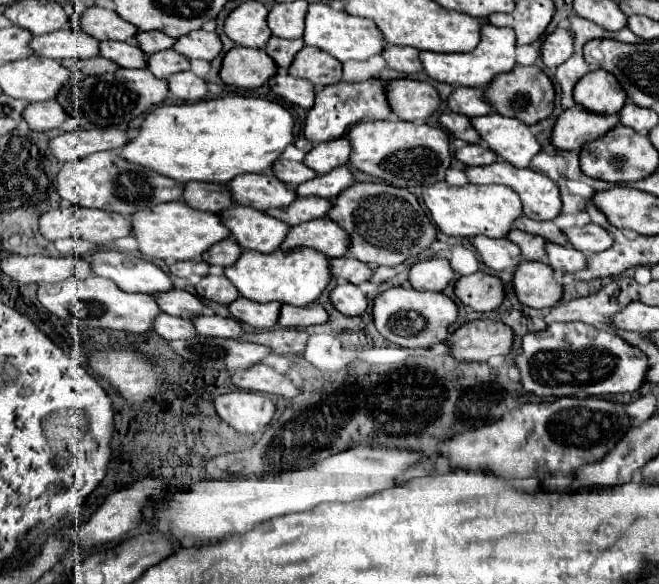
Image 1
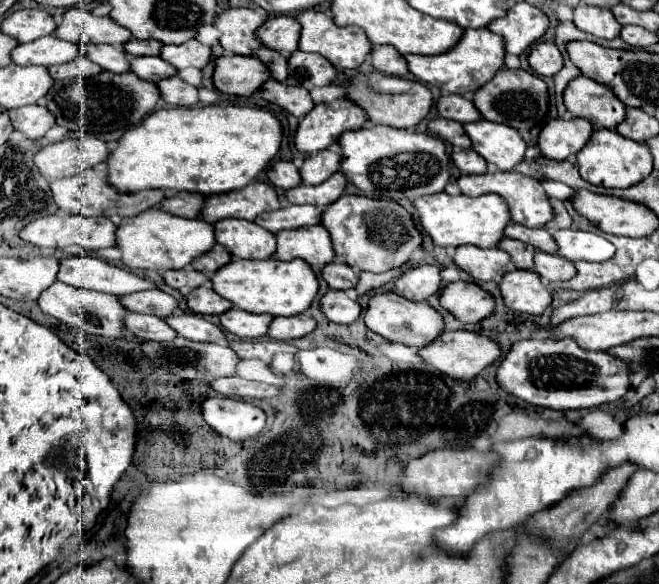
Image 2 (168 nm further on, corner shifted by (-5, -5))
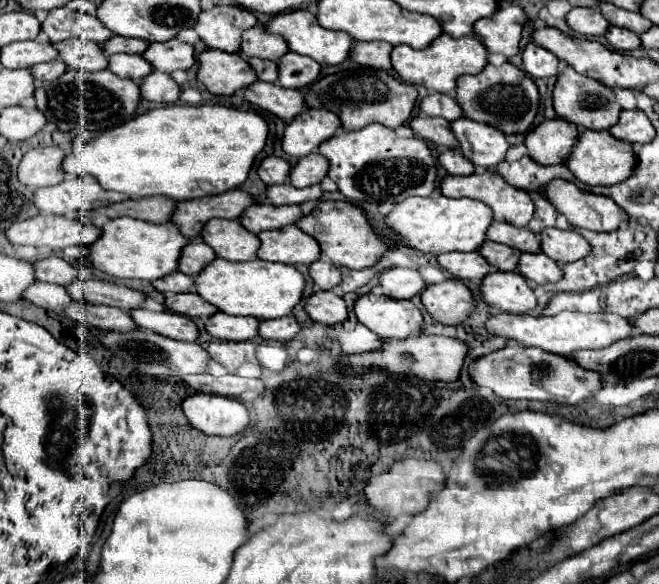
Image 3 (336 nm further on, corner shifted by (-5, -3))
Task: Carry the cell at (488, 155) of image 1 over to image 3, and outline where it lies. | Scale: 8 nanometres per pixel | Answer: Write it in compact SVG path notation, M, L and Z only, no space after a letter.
M442 149L438 161L450 175L472 175L474 173L472 161L468 161L460 149Z

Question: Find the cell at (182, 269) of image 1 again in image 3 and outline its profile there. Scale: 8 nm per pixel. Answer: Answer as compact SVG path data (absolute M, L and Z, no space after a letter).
M174 271L174 273L166 275L166 277L160 277L160 279L152 281L152 285L154 285L158 291L162 291L162 293L166 293L166 291L188 293L188 291L194 291L194 289L196 289L196 287L194 287L194 277L188 277L188 275L180 273L180 271Z

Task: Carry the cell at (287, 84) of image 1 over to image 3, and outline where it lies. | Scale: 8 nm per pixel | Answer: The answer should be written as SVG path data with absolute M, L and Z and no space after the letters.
M256 81L242 91L242 97L252 105L278 115L280 119L294 119L304 105L304 93L298 89L284 89L274 83Z

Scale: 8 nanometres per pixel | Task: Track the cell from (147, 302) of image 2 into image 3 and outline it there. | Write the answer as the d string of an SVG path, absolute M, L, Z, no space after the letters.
M74 281L68 287L68 293L86 303L96 303L96 305L110 305L110 307L120 307L124 311L130 309L140 309L142 303L148 299L146 293L138 289L130 289L124 285L116 285L110 281Z

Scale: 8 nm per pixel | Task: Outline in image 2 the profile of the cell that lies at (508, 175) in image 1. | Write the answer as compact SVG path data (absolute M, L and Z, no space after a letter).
M494 171L494 173L482 173L482 175L460 175L460 179L456 183L458 183L462 195L468 195L468 197L480 197L484 193L500 195L510 209L512 221L520 223L524 227L544 227L554 217L552 205L542 189L542 183L528 175L510 173L510 171Z

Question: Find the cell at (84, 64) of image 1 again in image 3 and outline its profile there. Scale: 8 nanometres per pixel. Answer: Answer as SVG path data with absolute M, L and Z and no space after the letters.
M50 61L50 63L34 65L30 71L32 71L34 79L38 79L38 81L54 81L54 79L60 77L66 69L68 69L68 65L66 65L64 61Z

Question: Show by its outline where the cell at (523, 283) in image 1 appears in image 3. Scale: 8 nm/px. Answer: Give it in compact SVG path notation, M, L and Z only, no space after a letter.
M494 271L482 281L482 299L506 313L530 313L536 307L534 287L516 271Z

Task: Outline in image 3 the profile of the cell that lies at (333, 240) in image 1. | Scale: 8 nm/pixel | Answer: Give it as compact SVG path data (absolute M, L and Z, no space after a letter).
M286 225L284 229L264 231L258 237L262 241L258 249L258 257L264 261L310 265L316 259L320 259L320 253L322 253L318 241L296 225Z

